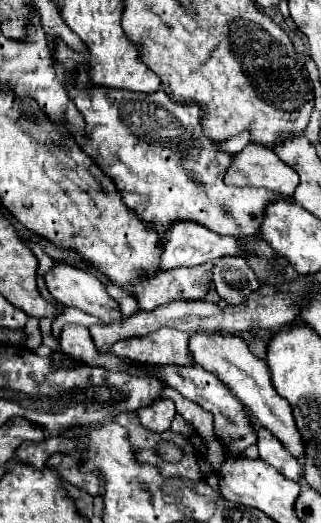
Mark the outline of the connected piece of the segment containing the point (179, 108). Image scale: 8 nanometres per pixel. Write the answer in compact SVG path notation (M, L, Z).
M80 69L78 73L78 85L66 87L86 121L86 137L82 133L74 137L80 149L84 149L84 153L88 153L106 175L110 175L126 207L132 209L158 235L164 237L166 229L170 229L170 223L174 223L174 219L190 219L192 223L202 223L204 227L210 227L210 231L218 235L232 235L238 239L256 237L260 233L266 207L276 201L288 201L286 197L280 197L274 191L266 189L226 187L222 175L226 175L226 165L230 165L234 153L220 151L220 143L214 143L212 139L206 139L206 135L202 135L202 117L196 103L174 103L164 91L134 93L122 89L90 87L88 73L84 69Z

